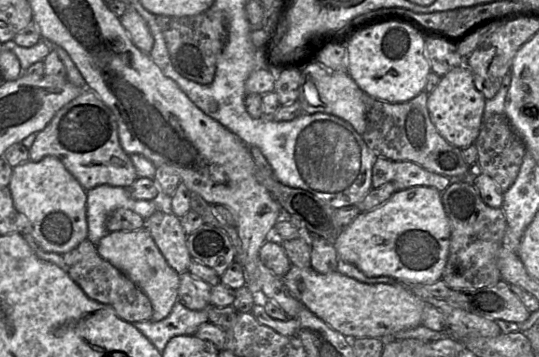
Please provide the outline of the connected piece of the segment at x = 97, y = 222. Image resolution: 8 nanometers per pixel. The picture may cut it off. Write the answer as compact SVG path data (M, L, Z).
M102 184L87 190L87 238L92 243L97 245L100 239L108 233L105 220L111 211L120 207L138 213L144 220L158 210L152 200L133 199L128 188L125 187Z

